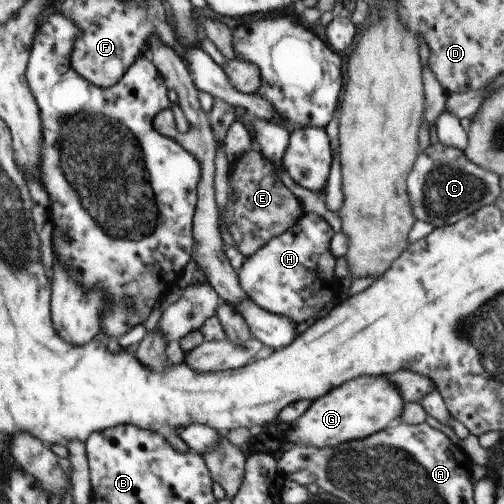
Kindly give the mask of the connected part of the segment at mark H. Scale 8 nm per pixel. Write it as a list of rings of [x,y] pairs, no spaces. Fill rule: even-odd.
[[[303,212],[295,224],[244,259],[236,274],[238,285],[260,309],[284,316],[295,325],[312,322],[325,308],[325,304],[319,304],[319,286],[313,286],[313,278],[325,284],[333,280],[336,258],[329,252],[329,238],[333,234],[323,218]]]

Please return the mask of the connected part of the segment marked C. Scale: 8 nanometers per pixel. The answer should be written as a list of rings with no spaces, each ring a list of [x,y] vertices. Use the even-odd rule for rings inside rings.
[[[441,143],[428,145],[419,156],[408,175],[408,199],[412,215],[416,220],[431,224],[433,228],[458,223],[462,218],[473,214],[481,207],[493,204],[502,190],[499,189],[499,175],[473,164],[456,148]]]

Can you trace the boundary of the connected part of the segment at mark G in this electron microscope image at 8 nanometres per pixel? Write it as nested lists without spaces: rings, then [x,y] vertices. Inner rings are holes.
[[[361,376],[341,388],[333,388],[329,396],[313,400],[295,423],[291,423],[284,434],[288,442],[299,443],[306,447],[334,447],[338,444],[359,440],[395,423],[403,406],[403,397],[381,376]]]

